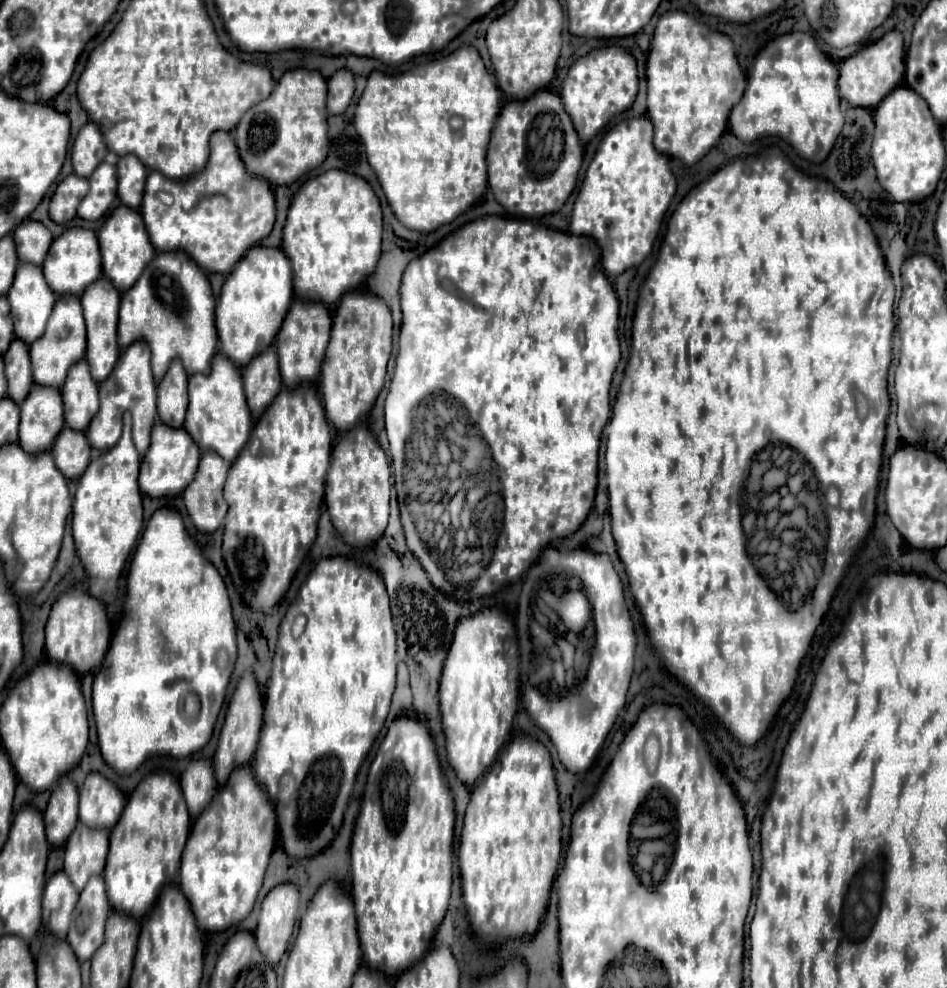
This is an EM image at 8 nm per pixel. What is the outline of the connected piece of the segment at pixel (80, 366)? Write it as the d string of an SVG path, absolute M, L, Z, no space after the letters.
M83 358L69 368L65 384L61 388L65 404L65 426L73 430L87 430L89 418L97 412L99 384L89 372L89 362Z

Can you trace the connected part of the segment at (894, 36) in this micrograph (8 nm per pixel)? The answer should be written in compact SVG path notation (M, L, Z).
M889 30L883 38L873 44L863 46L857 54L837 62L839 66L839 92L853 106L875 108L889 90L903 82L905 60L903 60L903 34L899 30Z

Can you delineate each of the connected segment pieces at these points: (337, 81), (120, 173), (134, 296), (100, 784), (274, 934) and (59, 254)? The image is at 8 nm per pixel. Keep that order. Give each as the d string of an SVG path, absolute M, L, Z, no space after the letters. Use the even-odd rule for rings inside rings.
M337 70L329 80L329 92L327 92L327 106L331 114L343 114L345 108L349 106L355 84L353 84L353 74L349 70Z
M125 154L117 158L117 180L119 180L117 194L125 206L139 208L145 188L145 178L147 178L147 168L137 156Z
M183 250L159 252L141 278L121 296L121 314L117 338L121 350L135 340L145 340L151 346L153 376L159 382L169 368L169 362L179 358L189 374L209 370L209 362L217 352L217 328L213 322L215 298L211 284L197 262Z
M89 772L81 786L79 820L95 828L113 828L125 806L123 792L99 772Z
M291 882L277 884L261 904L255 938L259 950L273 964L281 960L287 948L287 942L293 934L297 908L299 908L299 890Z
M69 228L59 238L53 240L49 254L43 262L43 272L49 288L55 294L77 294L81 296L83 290L95 282L103 270L101 270L101 252L97 246L97 236L93 230L87 228Z

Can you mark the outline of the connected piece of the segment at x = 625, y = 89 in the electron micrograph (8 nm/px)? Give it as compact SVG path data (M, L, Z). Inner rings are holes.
M619 46L595 48L589 54L577 58L561 88L561 98L567 114L573 118L573 126L581 142L589 142L617 112L627 110L637 96L637 62L631 52Z

